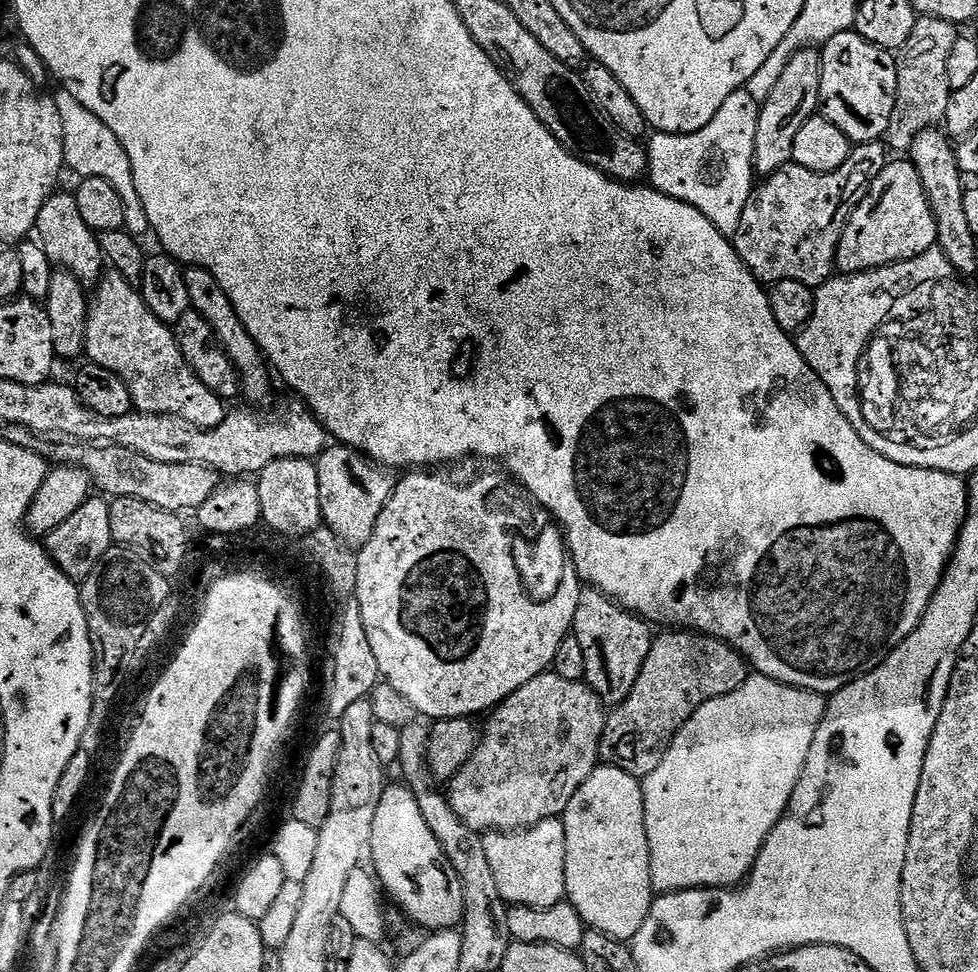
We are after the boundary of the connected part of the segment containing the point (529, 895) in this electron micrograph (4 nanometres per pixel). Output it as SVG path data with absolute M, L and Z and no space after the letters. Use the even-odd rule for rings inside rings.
M563 819L538 822L522 832L490 832L483 837L501 899L518 908L549 908L565 899L566 830Z

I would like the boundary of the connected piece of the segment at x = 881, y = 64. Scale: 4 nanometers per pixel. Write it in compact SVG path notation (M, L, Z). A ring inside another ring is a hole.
M855 30L834 34L822 46L822 82L820 108L853 145L874 143L887 137L898 94L896 56L884 48L866 42Z

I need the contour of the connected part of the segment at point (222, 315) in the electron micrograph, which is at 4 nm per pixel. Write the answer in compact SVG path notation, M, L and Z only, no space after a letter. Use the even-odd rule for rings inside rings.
M188 266L184 268L184 277L186 278L186 290L189 291L192 299L192 308L198 314L202 314L206 322L210 322L217 342L222 345L225 354L236 363L236 368L240 372L243 395L245 397L248 395L253 400L251 401L253 405L263 405L260 403L272 392L273 377L269 372L270 365L264 353L254 342L254 338L250 338L246 326L242 326L242 318L238 318L238 310L234 310L234 302L226 298L226 290L222 290L218 278L214 278L210 270Z

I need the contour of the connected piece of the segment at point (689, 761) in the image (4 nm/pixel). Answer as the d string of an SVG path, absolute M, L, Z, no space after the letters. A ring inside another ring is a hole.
M752 674L745 684L738 686L738 690L706 702L688 719L686 726L682 726L682 730L674 738L670 750L666 750L666 758L658 762L658 770L654 770L654 774L645 776L642 780L646 838L650 842L650 878L653 889L657 893L685 892L691 888L735 888L747 880L748 873L756 864L766 838L774 830L778 821L784 817L784 811L787 810L790 798L798 786L800 775L806 766L806 758L810 754L810 746L814 742L814 734L824 721L825 707L825 697L819 692L807 692L804 688L795 688L789 684L771 680L769 676Z

